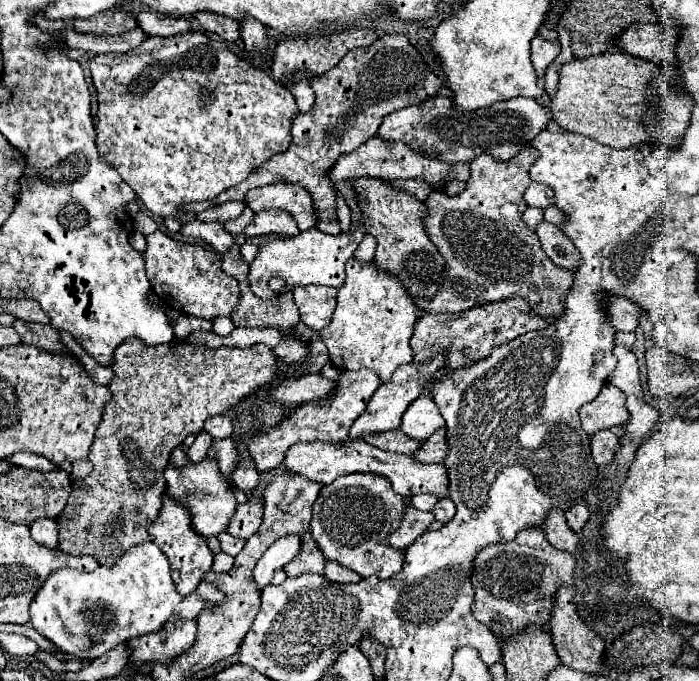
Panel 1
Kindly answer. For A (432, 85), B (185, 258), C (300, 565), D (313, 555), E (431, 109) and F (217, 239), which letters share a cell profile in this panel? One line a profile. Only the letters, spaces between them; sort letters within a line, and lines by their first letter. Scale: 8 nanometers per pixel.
A
B
C D
E
F

